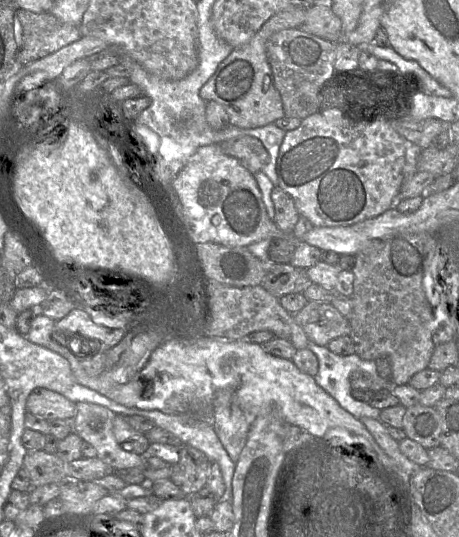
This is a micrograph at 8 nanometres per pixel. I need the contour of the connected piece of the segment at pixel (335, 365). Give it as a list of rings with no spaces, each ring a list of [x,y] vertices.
[[[309,339],[307,348],[318,359],[319,369],[314,379],[321,388],[355,418],[379,419],[381,410],[371,406],[369,402],[354,398],[349,382],[349,376],[354,371],[362,371],[371,376],[378,376],[375,361],[363,360],[356,353],[349,356],[336,355],[327,346],[319,346],[309,341]]]

